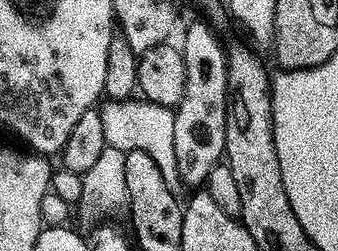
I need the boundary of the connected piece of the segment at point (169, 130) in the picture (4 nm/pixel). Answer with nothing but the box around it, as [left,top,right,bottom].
[100,99,185,196]

